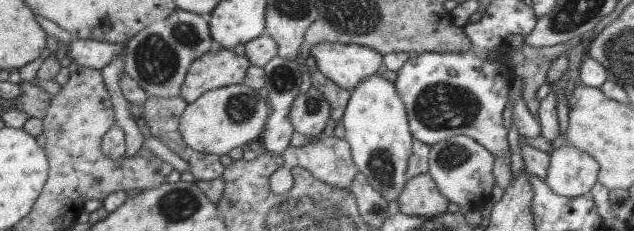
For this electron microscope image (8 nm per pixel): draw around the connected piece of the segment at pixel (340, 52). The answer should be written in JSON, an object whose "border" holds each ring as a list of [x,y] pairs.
{"border":[[[323,42],[311,46],[308,53],[314,56],[321,73],[347,91],[384,68],[383,55],[367,45]]]}

